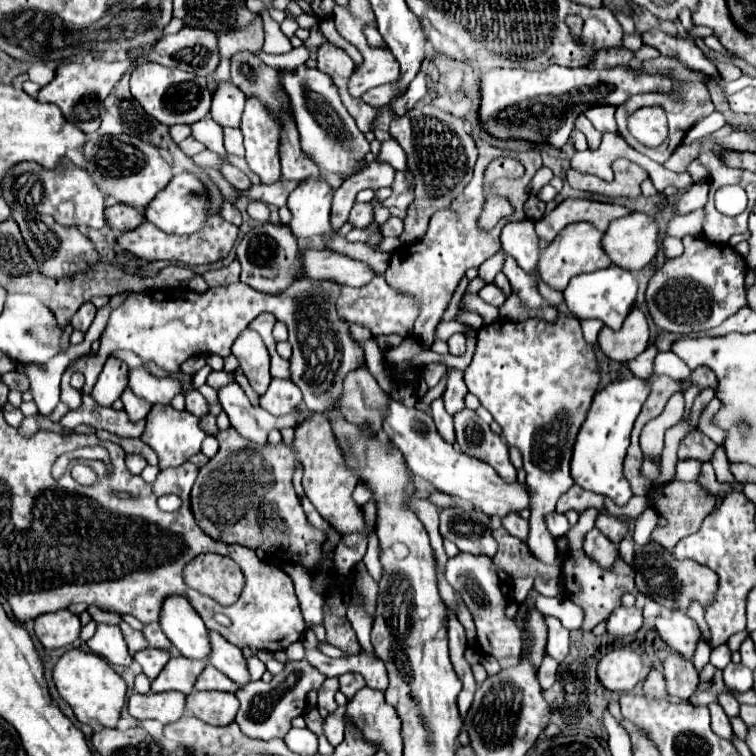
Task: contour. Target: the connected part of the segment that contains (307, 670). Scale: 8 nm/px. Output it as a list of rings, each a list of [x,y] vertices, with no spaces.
[[[306,660],[286,662],[284,670],[272,678],[272,682],[248,682],[236,692],[236,698],[240,700],[238,710],[238,726],[240,730],[250,738],[284,738],[288,734],[290,720],[296,716],[302,716],[306,710],[306,694],[310,690],[318,690],[320,684],[326,680],[326,676],[316,670]]]

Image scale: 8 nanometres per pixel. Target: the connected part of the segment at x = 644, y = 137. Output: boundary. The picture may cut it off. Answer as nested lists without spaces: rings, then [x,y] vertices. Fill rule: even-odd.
[[[662,106],[642,108],[630,116],[628,128],[644,146],[660,146],[668,134],[666,110]]]

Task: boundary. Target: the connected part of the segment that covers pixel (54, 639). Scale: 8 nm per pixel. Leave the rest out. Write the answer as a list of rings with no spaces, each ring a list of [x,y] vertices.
[[[56,610],[34,620],[34,632],[48,650],[70,646],[80,636],[80,628],[80,618],[70,610]]]

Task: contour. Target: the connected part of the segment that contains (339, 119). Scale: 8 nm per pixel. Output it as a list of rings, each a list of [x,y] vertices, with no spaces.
[[[302,64],[296,68],[296,72],[290,72],[290,76],[284,74],[282,82],[286,86],[286,92],[290,94],[290,104],[294,108],[302,150],[308,152],[308,156],[318,164],[320,170],[336,172],[344,178],[354,176],[358,162],[362,162],[370,152],[370,142],[364,138],[354,118],[350,118],[348,110],[340,102],[340,96],[330,76],[322,74],[316,68],[308,70],[308,66]]]

